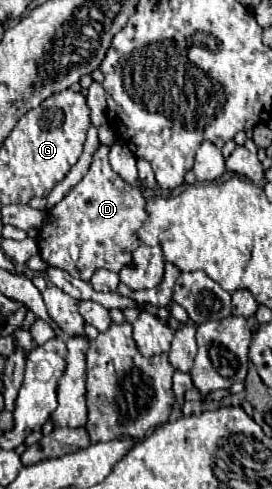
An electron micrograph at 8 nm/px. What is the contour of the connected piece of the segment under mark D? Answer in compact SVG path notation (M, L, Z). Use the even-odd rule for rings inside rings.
M108 146L96 150L88 174L48 212L48 220L36 236L42 260L80 280L90 280L98 268L120 272L132 260L132 250L140 246L136 230L148 218L142 192L110 168L108 150Z

